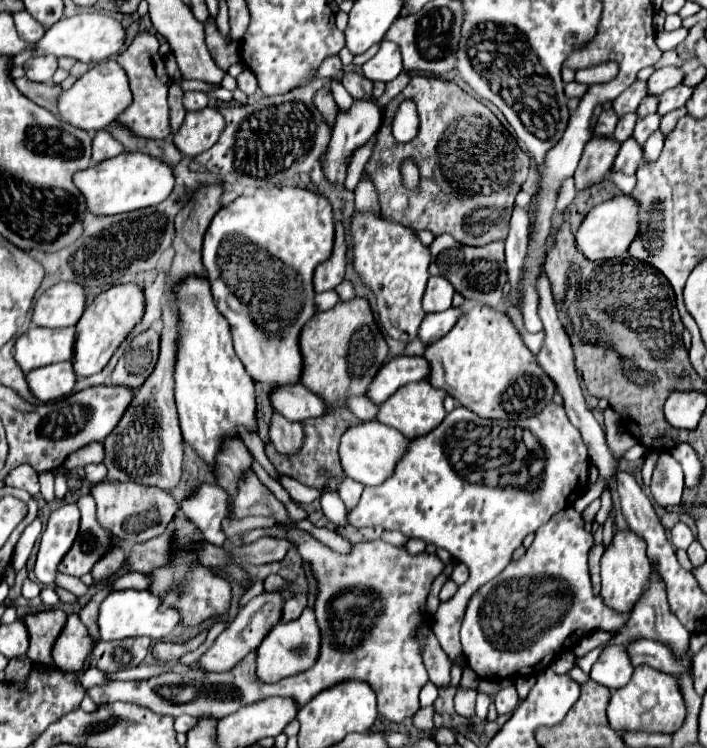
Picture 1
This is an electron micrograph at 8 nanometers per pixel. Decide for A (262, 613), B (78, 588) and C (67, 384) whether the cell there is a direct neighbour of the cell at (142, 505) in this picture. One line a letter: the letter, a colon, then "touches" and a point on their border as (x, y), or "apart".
A: apart
B: apart
C: apart

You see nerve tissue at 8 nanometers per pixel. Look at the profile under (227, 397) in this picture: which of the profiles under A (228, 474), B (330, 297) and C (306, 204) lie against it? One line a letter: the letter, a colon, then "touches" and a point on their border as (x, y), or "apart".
A: touches (217, 455)
B: apart
C: touches (230, 332)

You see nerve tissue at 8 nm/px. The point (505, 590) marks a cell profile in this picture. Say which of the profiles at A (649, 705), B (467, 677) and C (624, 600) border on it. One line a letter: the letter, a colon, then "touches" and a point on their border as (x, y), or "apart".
A: apart
B: touches (473, 671)
C: touches (610, 605)

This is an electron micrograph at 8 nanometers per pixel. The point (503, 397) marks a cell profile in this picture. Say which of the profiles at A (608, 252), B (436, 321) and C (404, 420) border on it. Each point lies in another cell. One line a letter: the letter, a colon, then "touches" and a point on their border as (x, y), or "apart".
A: apart
B: touches (450, 329)
C: touches (436, 387)

